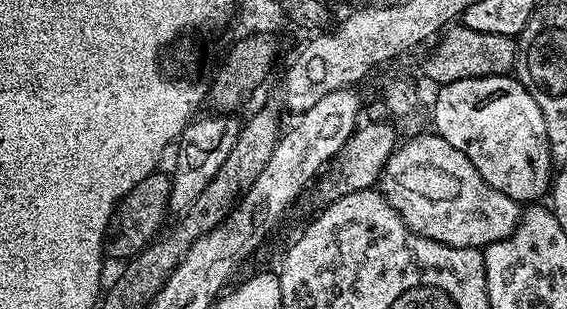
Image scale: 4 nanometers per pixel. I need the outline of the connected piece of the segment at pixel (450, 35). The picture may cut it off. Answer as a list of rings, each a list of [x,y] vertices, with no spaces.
[[[450,27],[445,30],[437,38],[438,46],[427,55],[422,61],[422,73],[430,81],[435,81],[435,86],[441,87],[447,85],[448,83],[456,83],[456,79],[476,79],[477,77],[505,77],[507,75],[513,74],[515,72],[516,66],[518,64],[518,42],[513,37],[508,35],[492,35],[491,33],[485,33],[484,31],[472,31],[471,29],[465,27]]]

